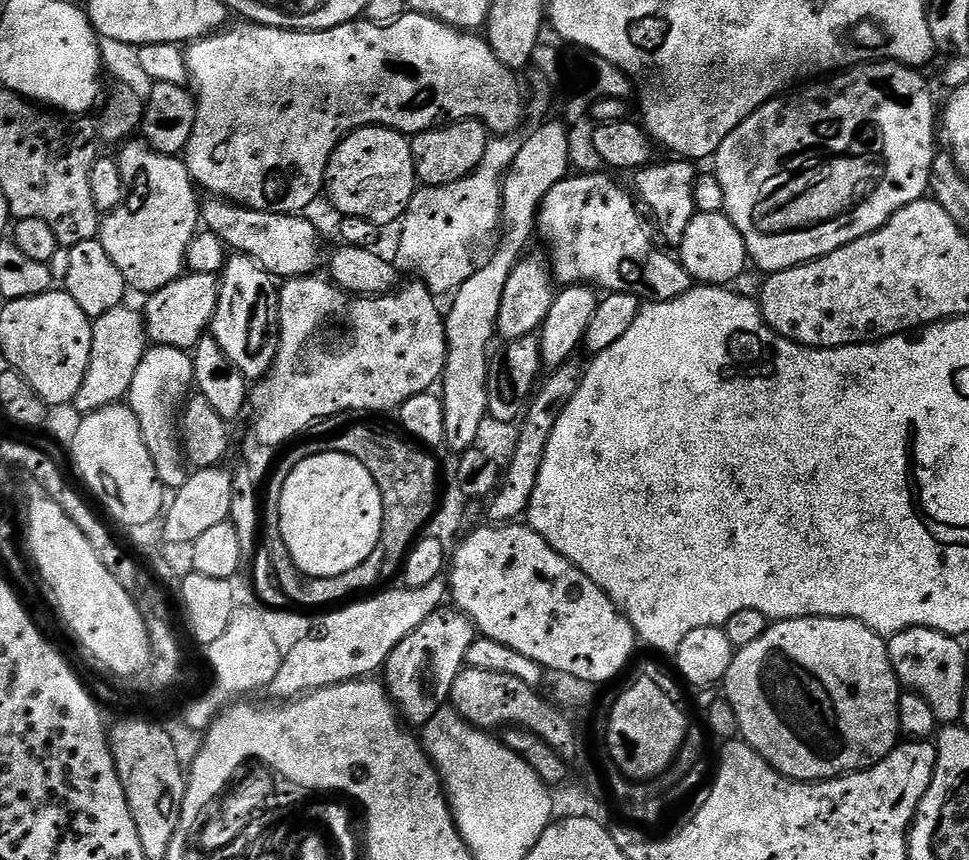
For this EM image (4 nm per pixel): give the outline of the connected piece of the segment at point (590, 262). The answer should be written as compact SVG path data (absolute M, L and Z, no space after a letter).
M596 172L593 176L569 174L546 194L539 211L538 236L552 247L550 271L557 285L586 284L605 293L630 294L637 296L642 302L653 304L678 298L694 287L692 275L684 269L679 259L675 255L667 256L663 252L665 249L656 248L657 241L648 237L648 232L640 221L641 209L633 193L629 192L619 188L610 177Z

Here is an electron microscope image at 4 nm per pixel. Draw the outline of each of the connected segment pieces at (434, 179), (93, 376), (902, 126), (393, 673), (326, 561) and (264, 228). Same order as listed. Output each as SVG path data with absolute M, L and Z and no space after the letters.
M458 120L411 137L416 179L427 187L442 187L470 175L483 160L490 133L481 120Z
M121 306L95 317L92 325L90 366L82 382L82 390L78 390L74 401L77 413L87 414L111 404L119 404L127 397L134 382L134 370L138 370L138 362L142 362L146 351L143 315L137 309L135 312L128 307Z
M865 62L859 66L853 66L823 82L809 83L799 90L789 91L775 100L768 101L754 114L747 116L725 138L722 146L718 146L714 157L714 163L716 163L714 171L718 182L722 182L722 194L726 194L724 212L734 222L738 234L742 234L746 242L749 261L760 272L771 274L799 264L809 264L811 260L822 258L834 250L845 248L847 244L858 238L877 232L895 212L910 206L915 200L925 199L929 191L928 179L932 177L932 163L938 151L938 145L936 145L938 104L936 108L935 102L932 101L932 92L920 75L917 69L895 62Z
M445 606L439 612L430 614L430 618L426 618L418 630L398 642L390 658L383 664L382 680L392 703L409 725L426 725L430 718L434 718L434 714L438 714L438 710L446 707L454 678L458 678L461 668L465 667L466 650L470 650L477 635L476 625L463 612Z
M337 452L319 453L302 461L282 488L280 504L280 522L282 541L290 552L297 569L305 577L333 576L346 574L346 570L354 570L354 566L362 566L370 554L380 546L384 507L382 494L366 466L346 454Z
M208 198L208 201L205 199L202 204L202 224L203 227L207 229L207 231L213 232L214 234L218 234L218 238L222 238L222 242L233 253L248 256L250 259L252 259L253 262L259 264L260 267L263 268L269 276L273 278L279 278L281 281L293 280L294 278L298 278L299 276L313 275L313 273L317 271L316 267L318 267L319 264L321 267L322 256L320 260L320 236L318 233L316 233L315 226L307 220L308 218L309 217L304 214L293 214L291 216L287 216L286 214L278 214L277 212L259 212L258 210L254 210L253 208L243 208L242 205L233 204L232 201L223 198Z

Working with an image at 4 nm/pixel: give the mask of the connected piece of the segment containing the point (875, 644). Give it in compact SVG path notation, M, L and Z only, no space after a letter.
M807 616L793 620L775 621L758 642L750 642L750 646L739 649L730 662L730 670L722 681L723 695L730 702L734 714L738 718L739 735L745 744L751 746L762 759L771 764L782 776L789 780L801 782L819 782L835 780L837 776L846 776L850 772L861 772L863 768L874 766L882 758L886 758L901 739L898 704L902 685L888 653L888 640L880 636L870 626L857 620L846 618L830 618L829 616Z

